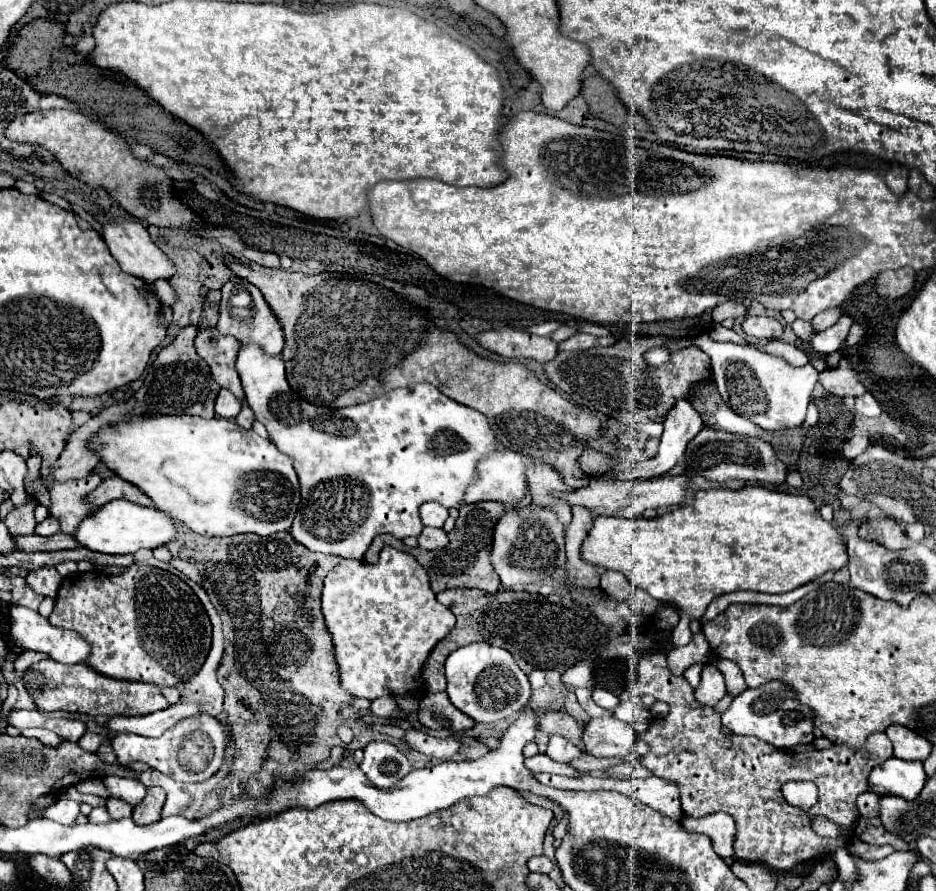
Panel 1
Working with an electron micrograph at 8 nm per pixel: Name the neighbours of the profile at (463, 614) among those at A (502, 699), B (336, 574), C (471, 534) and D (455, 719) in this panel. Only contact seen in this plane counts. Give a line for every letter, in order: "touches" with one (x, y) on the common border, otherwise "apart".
A: touches (467, 645)
B: touches (440, 640)
C: touches (469, 588)
D: touches (435, 692)

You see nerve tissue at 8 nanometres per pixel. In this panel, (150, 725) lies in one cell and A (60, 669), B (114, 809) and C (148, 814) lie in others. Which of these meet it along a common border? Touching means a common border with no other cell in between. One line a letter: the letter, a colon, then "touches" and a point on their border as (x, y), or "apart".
A: touches (140, 715)
B: apart
C: apart

